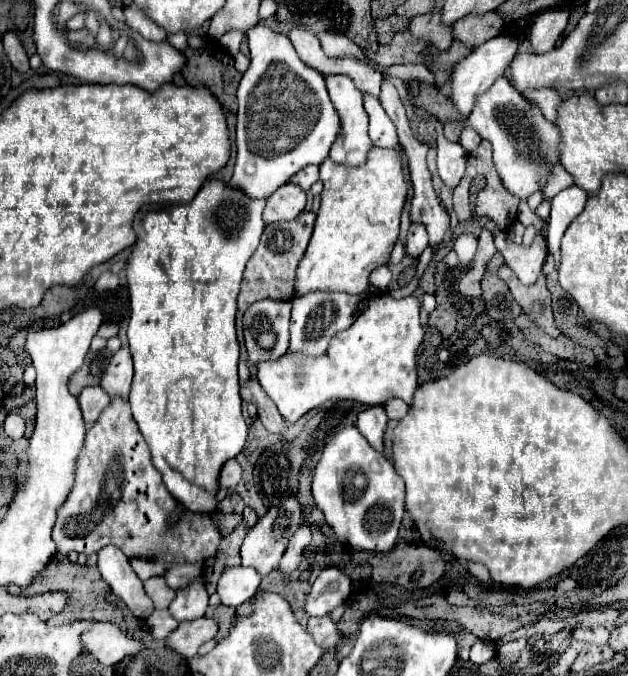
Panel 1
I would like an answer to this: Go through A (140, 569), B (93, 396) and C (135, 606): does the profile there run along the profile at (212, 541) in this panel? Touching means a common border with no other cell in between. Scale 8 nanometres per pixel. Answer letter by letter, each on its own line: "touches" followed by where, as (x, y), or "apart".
A: touches (150, 557)
B: touches (99, 414)
C: touches (116, 547)

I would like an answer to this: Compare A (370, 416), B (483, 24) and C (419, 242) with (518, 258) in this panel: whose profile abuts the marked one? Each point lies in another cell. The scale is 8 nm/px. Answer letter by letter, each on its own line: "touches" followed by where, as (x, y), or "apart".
A: apart
B: apart
C: apart

